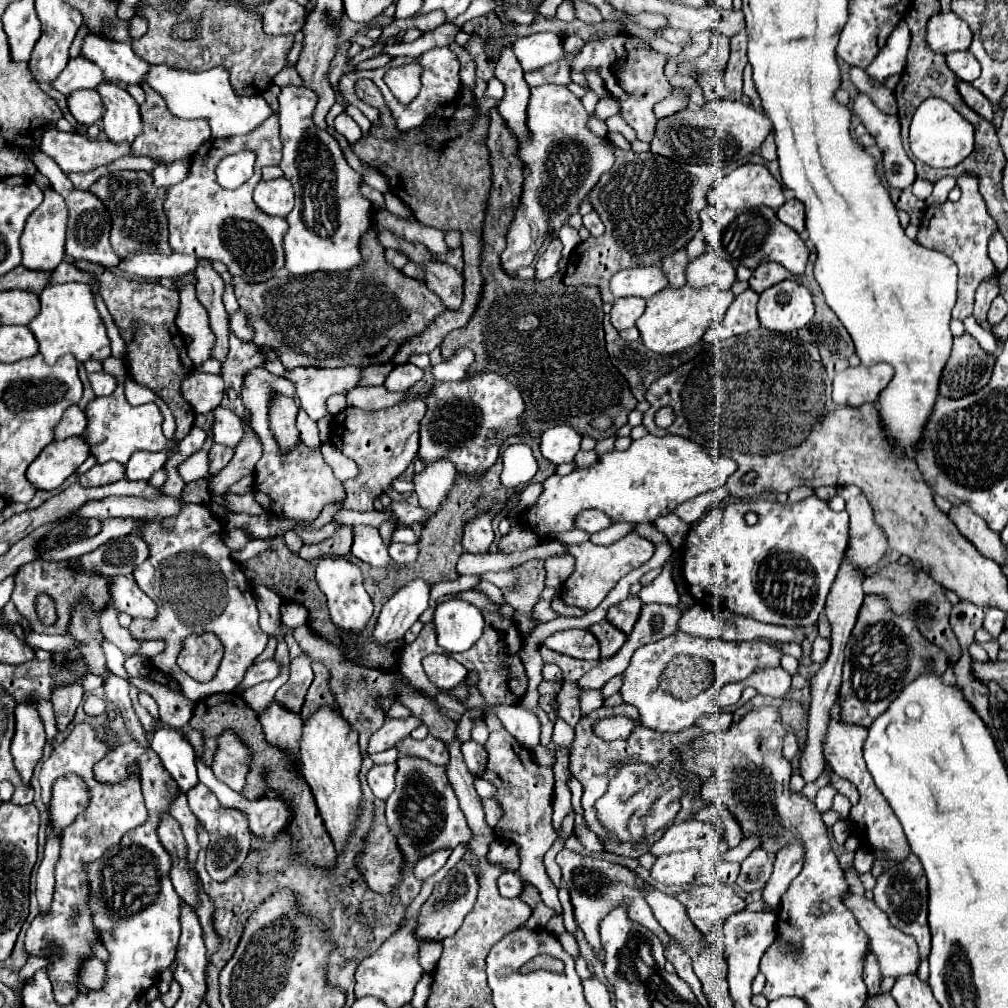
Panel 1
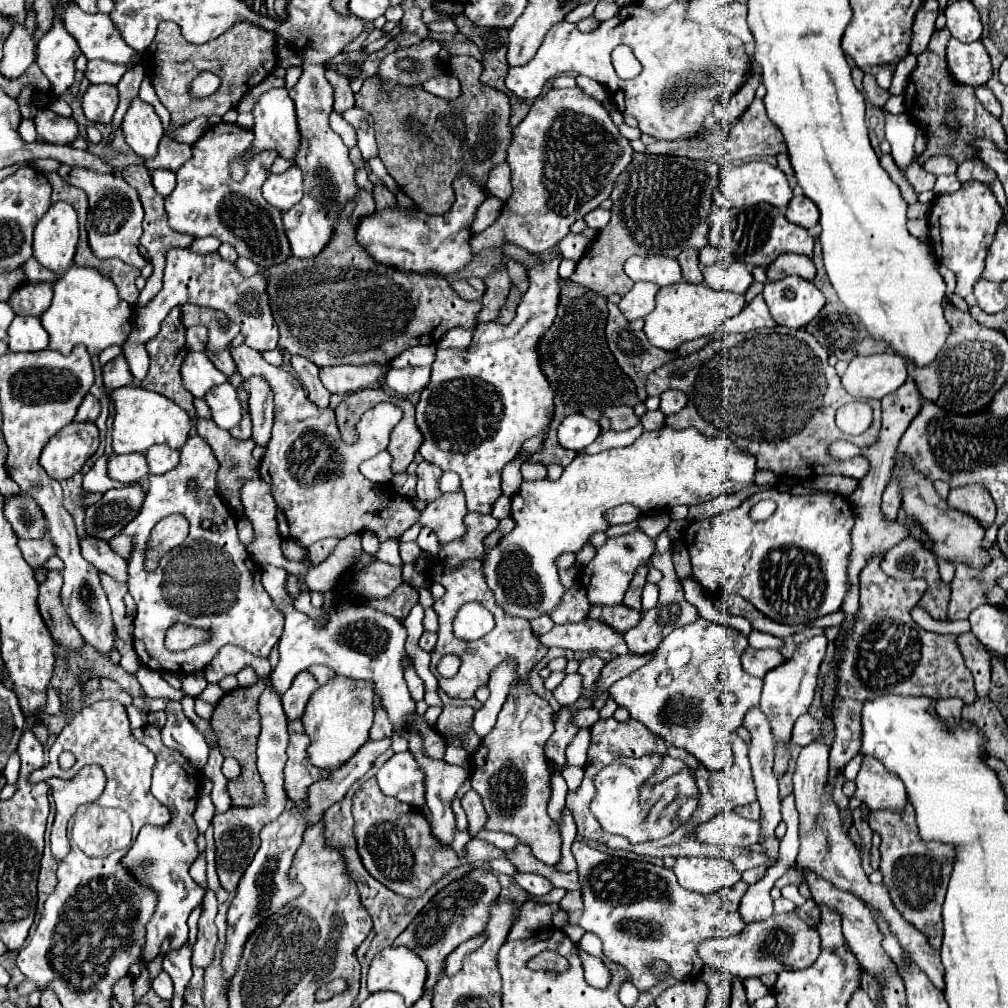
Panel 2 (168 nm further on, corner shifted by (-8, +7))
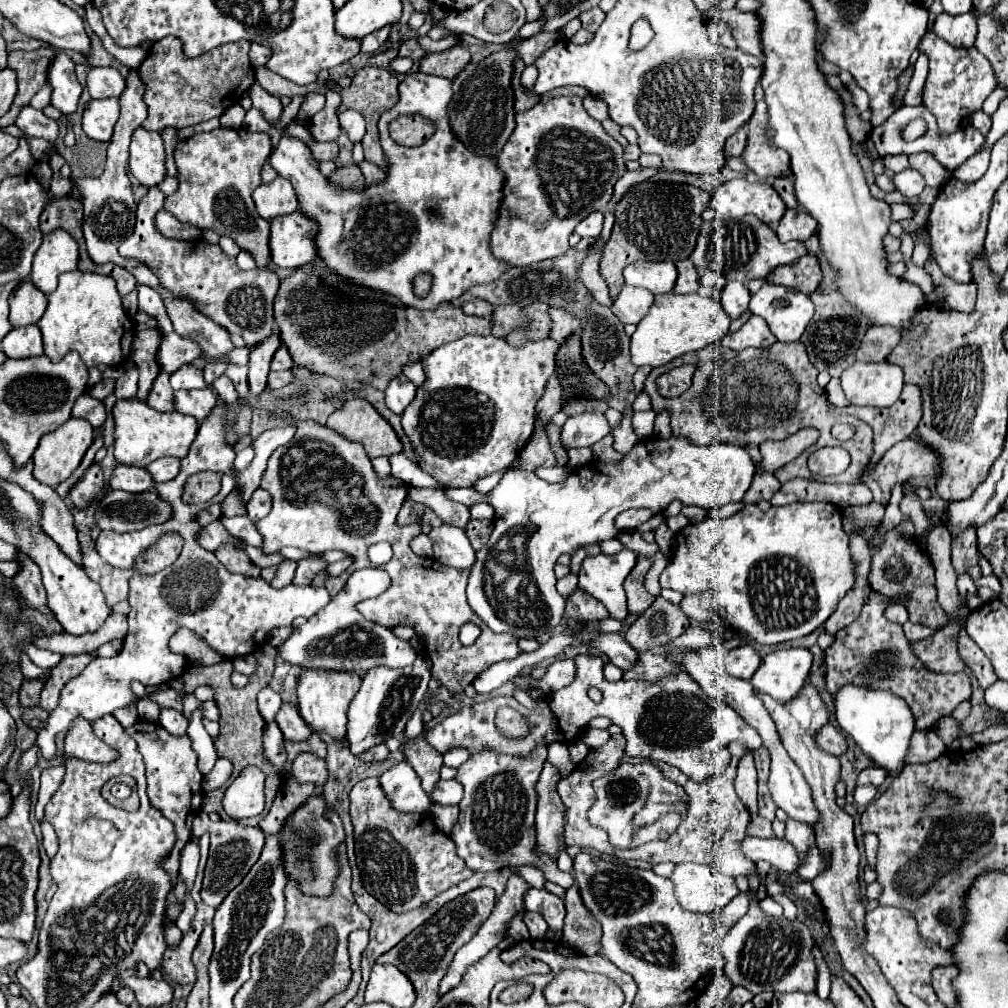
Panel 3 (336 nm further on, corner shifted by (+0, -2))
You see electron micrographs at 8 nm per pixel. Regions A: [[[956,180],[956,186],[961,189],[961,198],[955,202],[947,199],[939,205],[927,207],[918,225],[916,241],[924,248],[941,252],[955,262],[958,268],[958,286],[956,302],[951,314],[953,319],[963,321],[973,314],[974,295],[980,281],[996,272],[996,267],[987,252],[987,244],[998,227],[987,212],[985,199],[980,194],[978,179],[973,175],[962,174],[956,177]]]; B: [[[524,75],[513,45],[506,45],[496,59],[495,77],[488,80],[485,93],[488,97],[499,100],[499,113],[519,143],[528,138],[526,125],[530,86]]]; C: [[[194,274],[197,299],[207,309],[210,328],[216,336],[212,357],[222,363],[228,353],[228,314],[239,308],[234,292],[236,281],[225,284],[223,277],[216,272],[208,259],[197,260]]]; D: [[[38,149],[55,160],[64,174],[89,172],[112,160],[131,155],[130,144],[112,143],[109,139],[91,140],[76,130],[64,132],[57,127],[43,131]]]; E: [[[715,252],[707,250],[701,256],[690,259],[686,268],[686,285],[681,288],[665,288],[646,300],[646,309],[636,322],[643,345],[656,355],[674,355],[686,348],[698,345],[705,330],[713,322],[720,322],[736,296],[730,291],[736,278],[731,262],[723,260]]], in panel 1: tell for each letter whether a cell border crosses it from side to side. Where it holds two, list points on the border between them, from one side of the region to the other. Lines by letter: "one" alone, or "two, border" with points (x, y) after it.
A: one
B: two, border (495, 77), (505, 88), (505, 94), (499, 101)
C: two, border (225, 284), (221, 301), (228, 313)
D: one
E: two, border (686, 285), (699, 288), (715, 284), (722, 290), (729, 291)

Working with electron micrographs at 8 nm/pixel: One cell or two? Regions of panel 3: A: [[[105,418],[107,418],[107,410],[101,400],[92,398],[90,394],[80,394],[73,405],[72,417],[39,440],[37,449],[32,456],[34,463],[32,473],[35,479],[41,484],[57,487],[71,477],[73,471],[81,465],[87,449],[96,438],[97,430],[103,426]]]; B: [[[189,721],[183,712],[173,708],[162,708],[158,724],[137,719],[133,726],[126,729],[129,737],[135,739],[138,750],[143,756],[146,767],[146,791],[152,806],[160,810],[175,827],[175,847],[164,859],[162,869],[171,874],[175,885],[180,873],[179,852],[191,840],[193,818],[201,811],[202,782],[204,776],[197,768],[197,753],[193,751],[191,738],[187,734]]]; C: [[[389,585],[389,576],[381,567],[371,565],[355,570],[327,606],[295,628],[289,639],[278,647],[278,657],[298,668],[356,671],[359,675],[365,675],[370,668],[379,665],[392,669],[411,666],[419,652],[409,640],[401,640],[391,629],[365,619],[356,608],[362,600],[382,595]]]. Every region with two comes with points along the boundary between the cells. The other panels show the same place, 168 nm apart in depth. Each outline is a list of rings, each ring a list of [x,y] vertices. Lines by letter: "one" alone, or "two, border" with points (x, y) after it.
A: two, border (72, 417), (86, 419), (96, 430)
B: two, border (158, 722), (164, 729), (176, 736), (186, 733)
C: one

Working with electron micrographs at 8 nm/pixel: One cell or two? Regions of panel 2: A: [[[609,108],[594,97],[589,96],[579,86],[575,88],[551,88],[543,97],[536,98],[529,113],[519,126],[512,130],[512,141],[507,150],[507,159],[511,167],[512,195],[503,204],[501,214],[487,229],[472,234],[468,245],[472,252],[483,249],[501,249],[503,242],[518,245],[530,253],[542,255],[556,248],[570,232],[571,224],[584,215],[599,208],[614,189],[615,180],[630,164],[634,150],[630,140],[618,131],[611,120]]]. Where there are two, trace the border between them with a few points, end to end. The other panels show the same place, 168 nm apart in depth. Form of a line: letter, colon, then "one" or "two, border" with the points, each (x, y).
A: one

